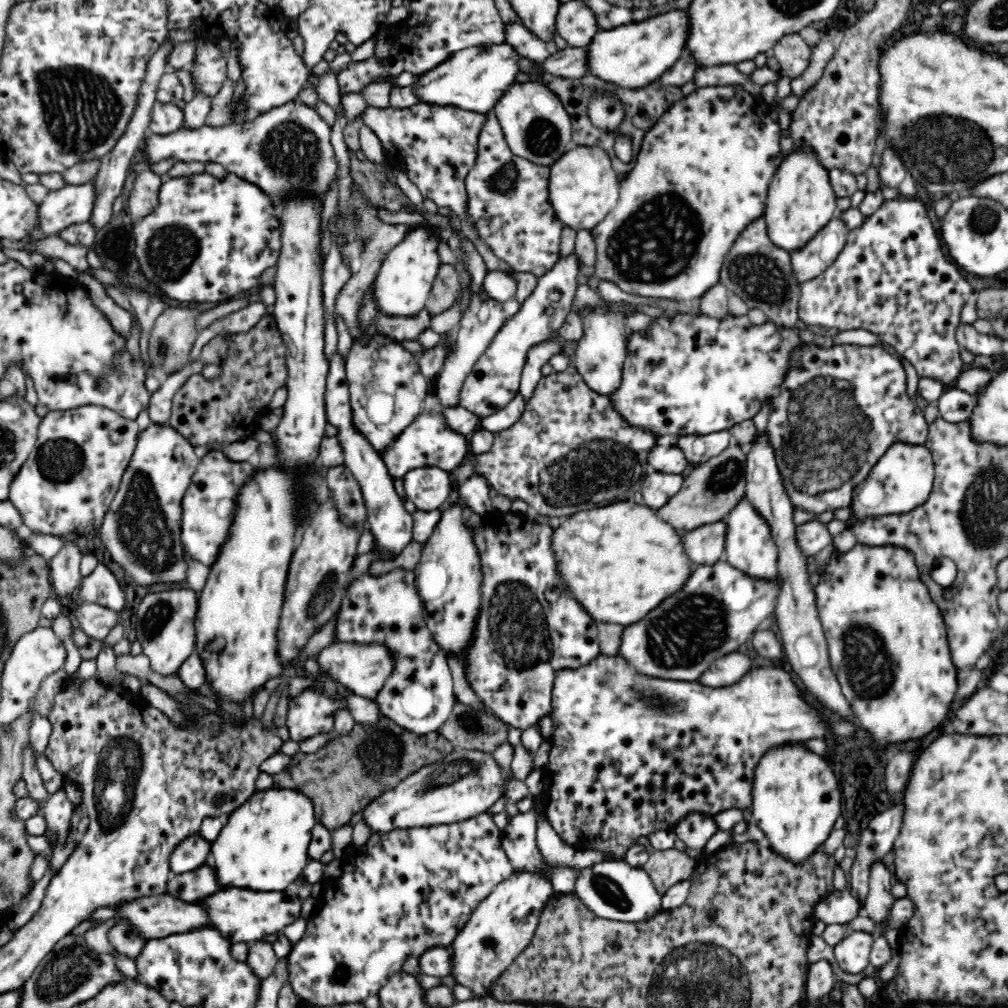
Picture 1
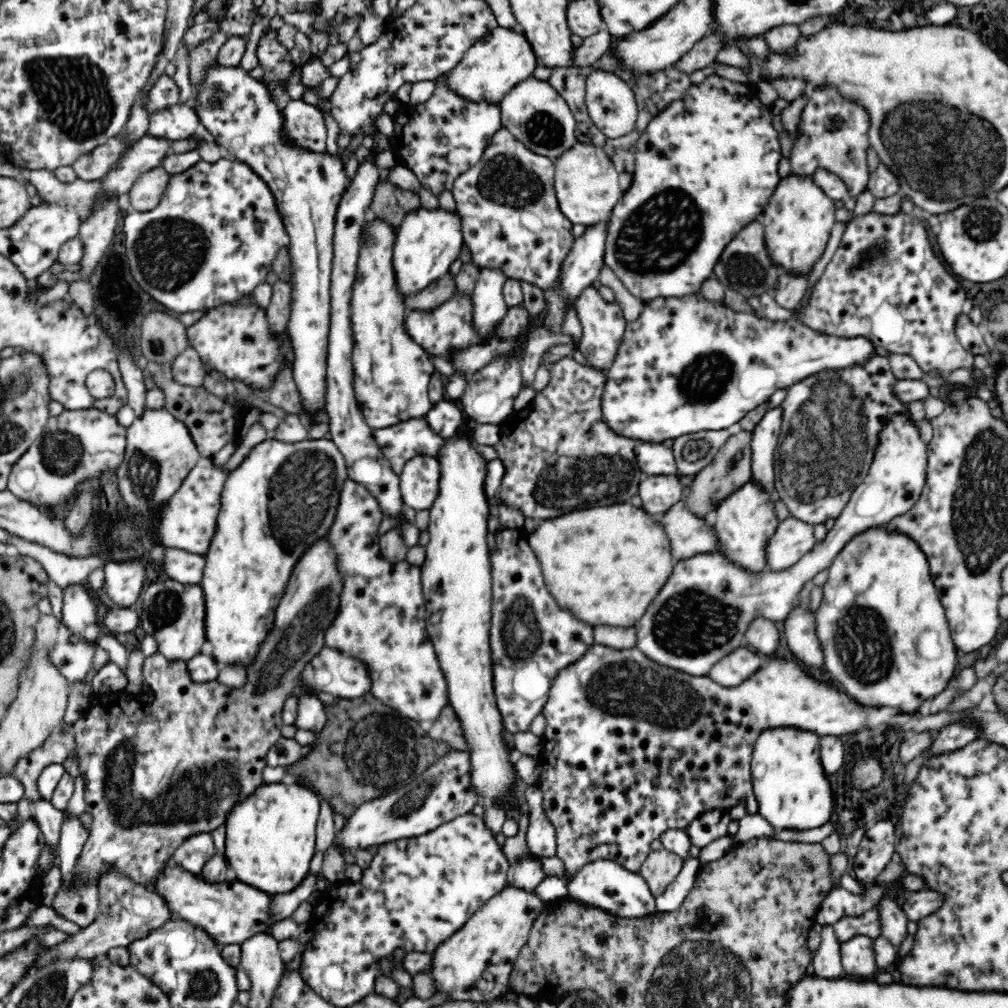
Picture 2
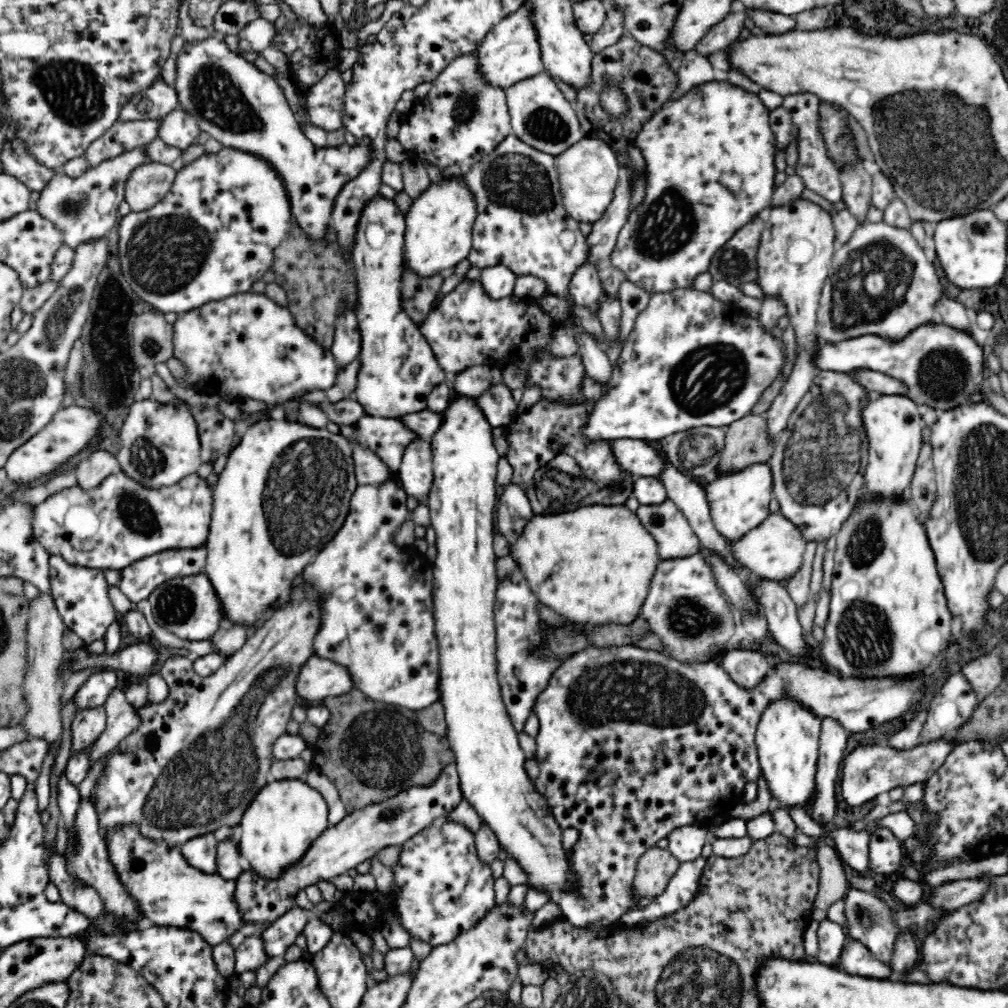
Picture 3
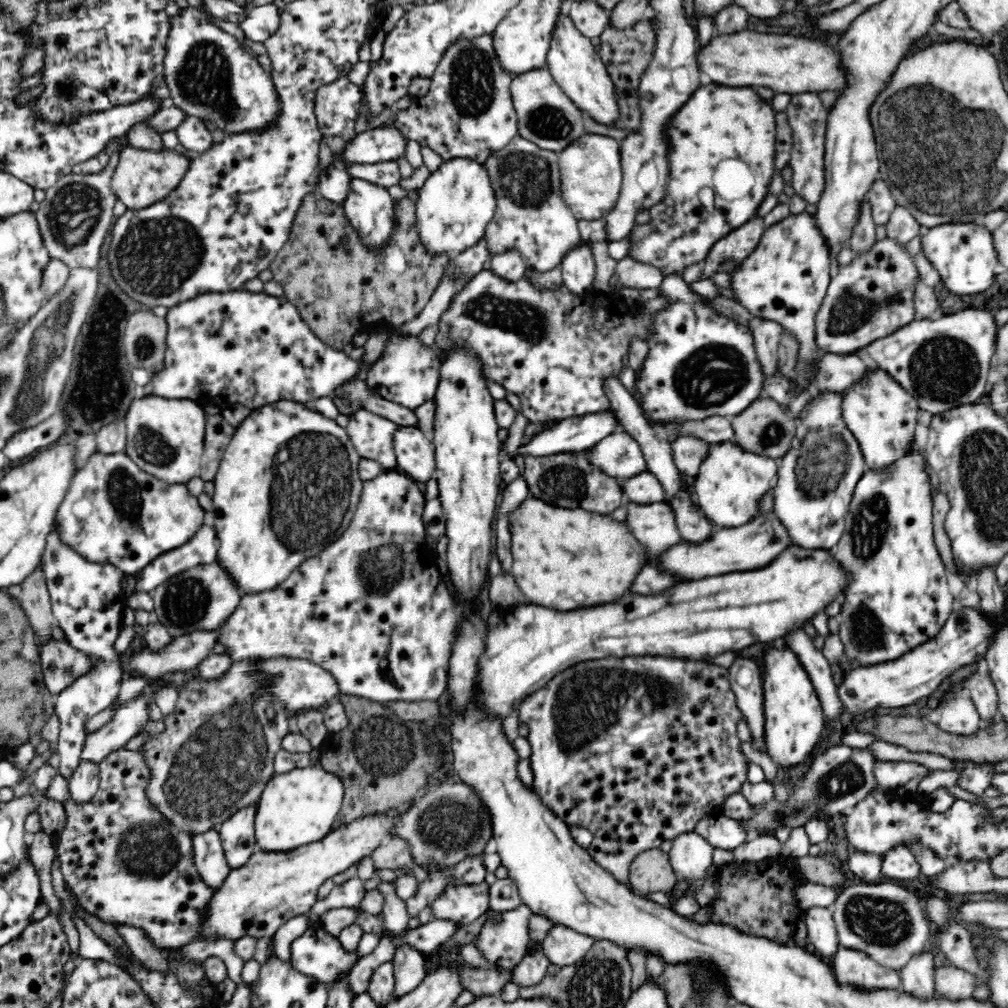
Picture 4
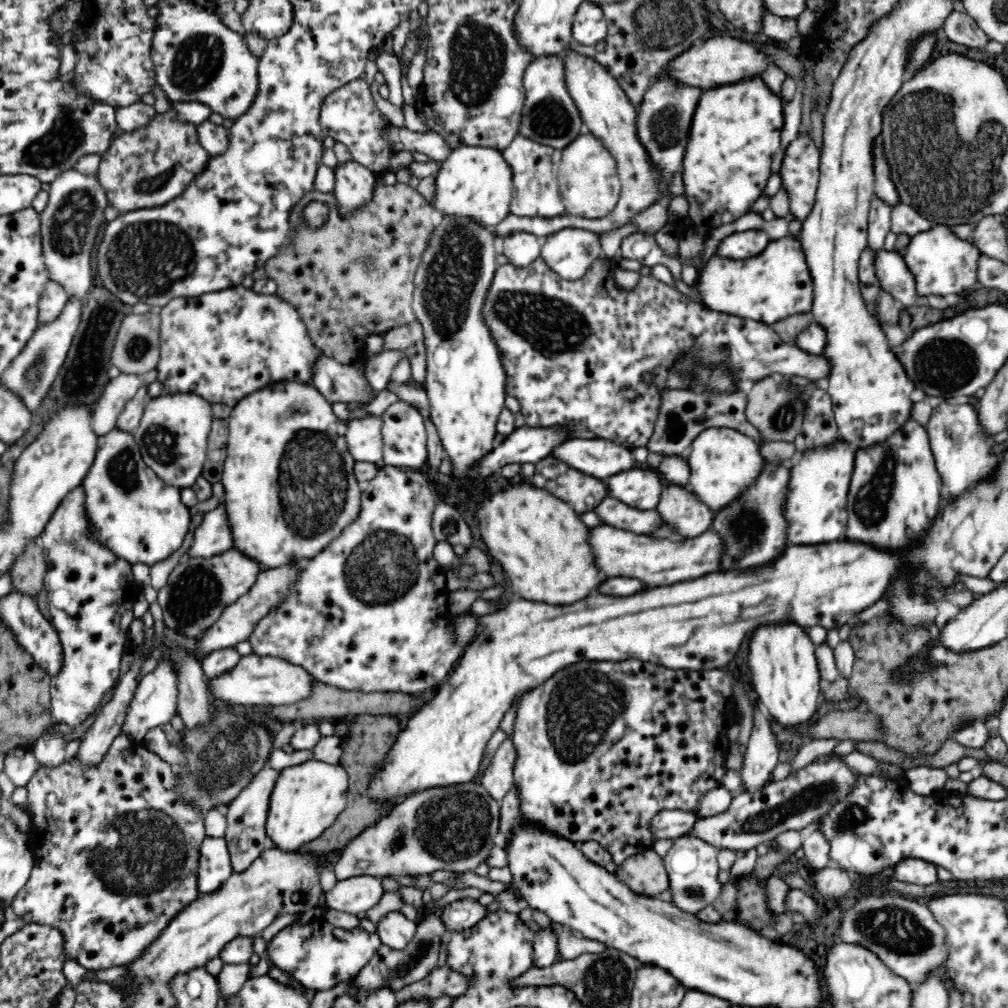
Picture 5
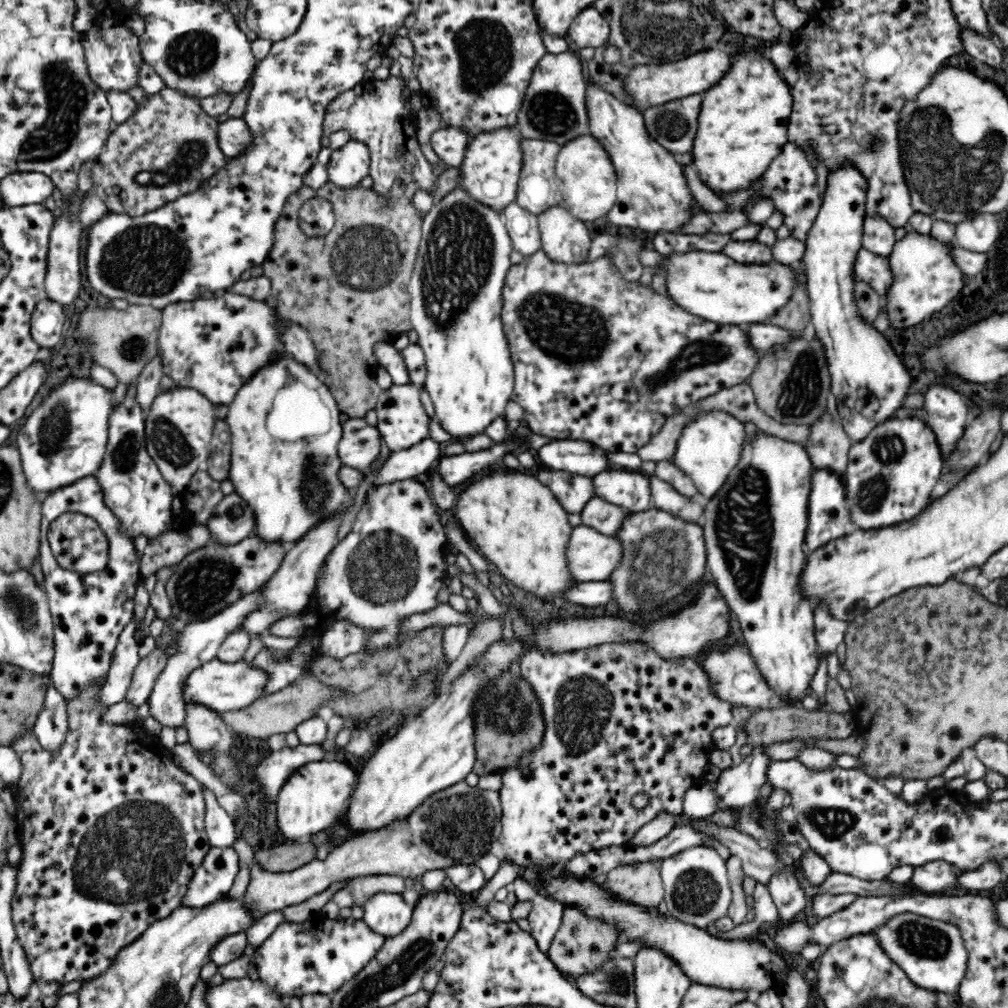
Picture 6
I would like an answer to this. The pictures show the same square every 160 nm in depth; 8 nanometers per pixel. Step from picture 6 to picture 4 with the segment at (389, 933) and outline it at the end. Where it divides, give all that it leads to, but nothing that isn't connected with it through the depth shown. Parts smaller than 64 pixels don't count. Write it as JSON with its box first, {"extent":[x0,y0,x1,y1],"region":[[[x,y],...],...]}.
{"extent":[390,945,426,1002],"region":[[[410,945],[400,947],[393,958],[394,992],[390,994],[392,1002],[414,990],[424,978],[426,961],[423,953],[412,949]]]}

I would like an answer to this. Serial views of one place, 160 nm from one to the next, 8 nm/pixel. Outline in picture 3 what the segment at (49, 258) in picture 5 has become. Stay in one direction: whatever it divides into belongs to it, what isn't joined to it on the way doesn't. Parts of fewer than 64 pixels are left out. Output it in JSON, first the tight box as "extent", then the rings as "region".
{"extent":[37,147,148,249],"region":[[[136,147],[130,152],[105,160],[98,166],[90,167],[78,178],[69,178],[59,170],[39,192],[37,209],[44,218],[63,230],[65,244],[74,249],[80,242],[107,236],[110,228],[114,228],[116,222],[119,222],[119,206],[125,200],[126,182],[130,174],[135,168],[148,162],[145,147]]]}

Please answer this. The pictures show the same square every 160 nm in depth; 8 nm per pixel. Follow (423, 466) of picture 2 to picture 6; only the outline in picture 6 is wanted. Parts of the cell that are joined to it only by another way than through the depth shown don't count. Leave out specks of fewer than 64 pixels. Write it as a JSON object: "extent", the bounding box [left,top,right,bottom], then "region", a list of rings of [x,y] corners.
{"extent":[376,382,429,453],"region":[[[410,382],[405,385],[392,385],[383,389],[379,401],[376,403],[378,422],[376,424],[381,438],[384,440],[390,453],[410,448],[419,442],[429,438],[428,421],[429,414],[424,410],[420,401],[420,387]]]}

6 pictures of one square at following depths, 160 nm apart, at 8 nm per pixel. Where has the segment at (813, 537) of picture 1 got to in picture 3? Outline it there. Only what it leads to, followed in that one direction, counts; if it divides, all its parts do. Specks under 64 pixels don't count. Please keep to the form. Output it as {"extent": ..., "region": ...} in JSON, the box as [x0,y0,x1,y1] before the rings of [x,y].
{"extent":[731,513,807,583],"region":[[[770,513],[770,516],[762,522],[742,540],[731,542],[732,551],[736,553],[736,559],[748,567],[751,572],[768,578],[770,581],[784,583],[800,569],[806,550],[807,541],[802,537],[796,524],[788,521],[781,513]]]}

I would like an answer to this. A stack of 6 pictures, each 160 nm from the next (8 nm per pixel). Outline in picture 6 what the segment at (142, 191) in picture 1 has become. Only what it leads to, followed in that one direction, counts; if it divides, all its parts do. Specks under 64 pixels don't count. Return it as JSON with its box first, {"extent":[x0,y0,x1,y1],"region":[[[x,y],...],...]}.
{"extent":[91,87,228,218],"region":[[[166,87],[156,94],[149,94],[147,98],[146,102],[142,102],[142,104],[138,105],[138,110],[136,110],[136,114],[134,114],[132,118],[128,118],[124,124],[114,126],[108,137],[105,149],[100,156],[97,156],[93,168],[94,183],[91,193],[98,195],[102,201],[104,201],[110,213],[124,213],[132,218],[152,212],[152,210],[164,206],[167,202],[174,201],[178,197],[183,197],[193,190],[199,189],[206,180],[209,180],[214,174],[218,173],[219,168],[222,168],[224,162],[228,159],[227,156],[220,151],[218,139],[216,139],[216,125],[218,125],[219,122],[216,118],[210,117],[200,109],[198,99],[184,96],[180,91],[171,90]]]}

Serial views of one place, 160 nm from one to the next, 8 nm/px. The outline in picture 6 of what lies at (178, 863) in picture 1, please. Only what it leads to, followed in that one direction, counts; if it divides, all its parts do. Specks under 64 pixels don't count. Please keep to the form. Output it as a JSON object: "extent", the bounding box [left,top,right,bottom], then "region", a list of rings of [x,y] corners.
{"extent":[182,846,240,908],"region":[[[211,846],[192,875],[182,905],[200,908],[224,899],[239,873],[240,860],[233,847]]]}

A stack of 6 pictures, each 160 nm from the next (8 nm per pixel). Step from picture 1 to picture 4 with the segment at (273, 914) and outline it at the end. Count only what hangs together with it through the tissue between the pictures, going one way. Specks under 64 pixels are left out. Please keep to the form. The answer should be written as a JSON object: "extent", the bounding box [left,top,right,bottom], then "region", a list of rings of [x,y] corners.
{"extent":[58,749,216,948],"region":[[[118,749],[99,765],[99,787],[94,798],[84,806],[64,801],[67,821],[59,834],[58,858],[63,880],[68,884],[82,908],[104,922],[132,924],[147,932],[154,946],[179,948],[203,938],[203,924],[207,919],[209,902],[216,888],[208,886],[193,862],[192,834],[180,832],[170,821],[154,811],[146,797],[150,771],[140,759],[138,751]]]}

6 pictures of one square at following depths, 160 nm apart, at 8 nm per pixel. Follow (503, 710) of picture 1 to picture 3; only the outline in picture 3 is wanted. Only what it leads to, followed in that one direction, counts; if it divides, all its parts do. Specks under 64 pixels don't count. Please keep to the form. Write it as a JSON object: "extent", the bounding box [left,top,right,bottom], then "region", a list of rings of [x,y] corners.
{"extent":[495,566,570,731],"region":[[[520,566],[510,572],[510,576],[499,582],[495,596],[495,641],[497,659],[497,679],[501,695],[513,727],[524,731],[524,724],[533,713],[539,694],[546,688],[556,670],[563,666],[570,655],[544,655],[543,644],[549,637],[551,627],[541,616],[540,599],[532,591],[528,578],[520,571]]]}

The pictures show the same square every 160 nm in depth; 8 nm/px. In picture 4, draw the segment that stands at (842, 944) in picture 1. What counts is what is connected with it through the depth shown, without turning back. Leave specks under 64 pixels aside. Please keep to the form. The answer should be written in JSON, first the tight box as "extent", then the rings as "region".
{"extent":[834,947,902,991],"region":[[[840,947],[834,955],[836,980],[853,984],[858,988],[888,989],[902,991],[899,971],[886,968],[877,963],[865,952],[853,948]]]}

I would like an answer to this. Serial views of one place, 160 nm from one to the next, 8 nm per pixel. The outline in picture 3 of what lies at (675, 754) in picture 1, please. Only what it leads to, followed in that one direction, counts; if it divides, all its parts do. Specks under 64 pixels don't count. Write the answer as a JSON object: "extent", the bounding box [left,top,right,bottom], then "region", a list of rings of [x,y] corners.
{"extent":[533,644,925,927],"region":[[[588,644],[580,653],[570,657],[563,666],[551,676],[546,688],[539,694],[533,713],[539,718],[539,732],[535,739],[537,751],[535,761],[539,766],[539,775],[533,779],[536,791],[547,802],[548,809],[552,811],[552,817],[560,829],[575,828],[578,831],[578,839],[571,848],[566,850],[566,861],[568,861],[568,882],[564,886],[564,892],[558,892],[553,901],[560,907],[563,917],[575,927],[590,926],[599,922],[600,926],[616,923],[617,920],[628,912],[632,899],[630,899],[630,888],[636,874],[639,858],[651,848],[656,847],[656,842],[661,838],[667,838],[672,830],[685,826],[708,827],[714,818],[727,818],[734,807],[742,804],[743,790],[748,783],[756,783],[761,777],[760,765],[758,764],[758,753],[755,745],[755,732],[760,722],[762,713],[767,706],[778,699],[792,699],[798,701],[806,709],[812,711],[820,719],[834,719],[838,725],[848,732],[866,732],[872,727],[888,722],[898,716],[902,716],[915,702],[922,698],[925,675],[918,675],[911,679],[880,678],[862,680],[862,678],[836,677],[828,673],[820,664],[804,662],[792,659],[782,662],[774,668],[770,675],[766,674],[764,680],[754,688],[738,686],[734,679],[728,675],[717,663],[717,661],[706,662],[706,664],[681,664],[674,658],[669,658],[652,649],[641,649],[634,646],[594,646]]]}

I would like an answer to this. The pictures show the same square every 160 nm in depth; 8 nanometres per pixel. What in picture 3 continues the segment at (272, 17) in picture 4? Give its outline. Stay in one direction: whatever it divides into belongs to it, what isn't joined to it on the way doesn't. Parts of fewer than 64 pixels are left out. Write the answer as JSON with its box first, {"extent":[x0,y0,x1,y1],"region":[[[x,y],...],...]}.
{"extent":[238,17,274,57],"region":[[[262,17],[253,20],[246,28],[240,30],[238,34],[238,49],[242,53],[238,55],[244,57],[244,53],[262,52],[272,46],[274,36],[274,23]]]}

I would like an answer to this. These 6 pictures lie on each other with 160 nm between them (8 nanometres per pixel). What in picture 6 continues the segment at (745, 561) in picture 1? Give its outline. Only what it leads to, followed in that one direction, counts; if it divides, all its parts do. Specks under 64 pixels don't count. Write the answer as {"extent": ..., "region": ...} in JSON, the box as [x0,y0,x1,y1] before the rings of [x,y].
{"extent":[673,411,745,502],"region":[[[720,411],[704,413],[683,430],[673,463],[692,479],[696,492],[709,502],[723,488],[731,470],[739,464],[745,438],[744,425],[736,417]]]}

